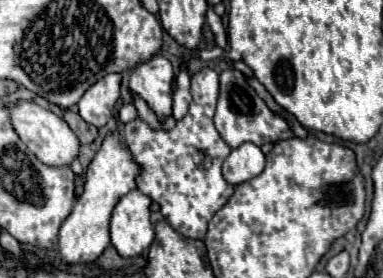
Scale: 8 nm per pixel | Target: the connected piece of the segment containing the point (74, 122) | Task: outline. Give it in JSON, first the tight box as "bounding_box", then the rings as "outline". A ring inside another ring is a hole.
{"bounding_box":[63,110,97,144],"outline":[[[67,110],[63,120],[71,126],[71,130],[79,136],[81,144],[91,144],[95,138],[97,138],[97,128],[91,126],[91,124],[85,124],[83,118],[75,112],[75,110]]]}

